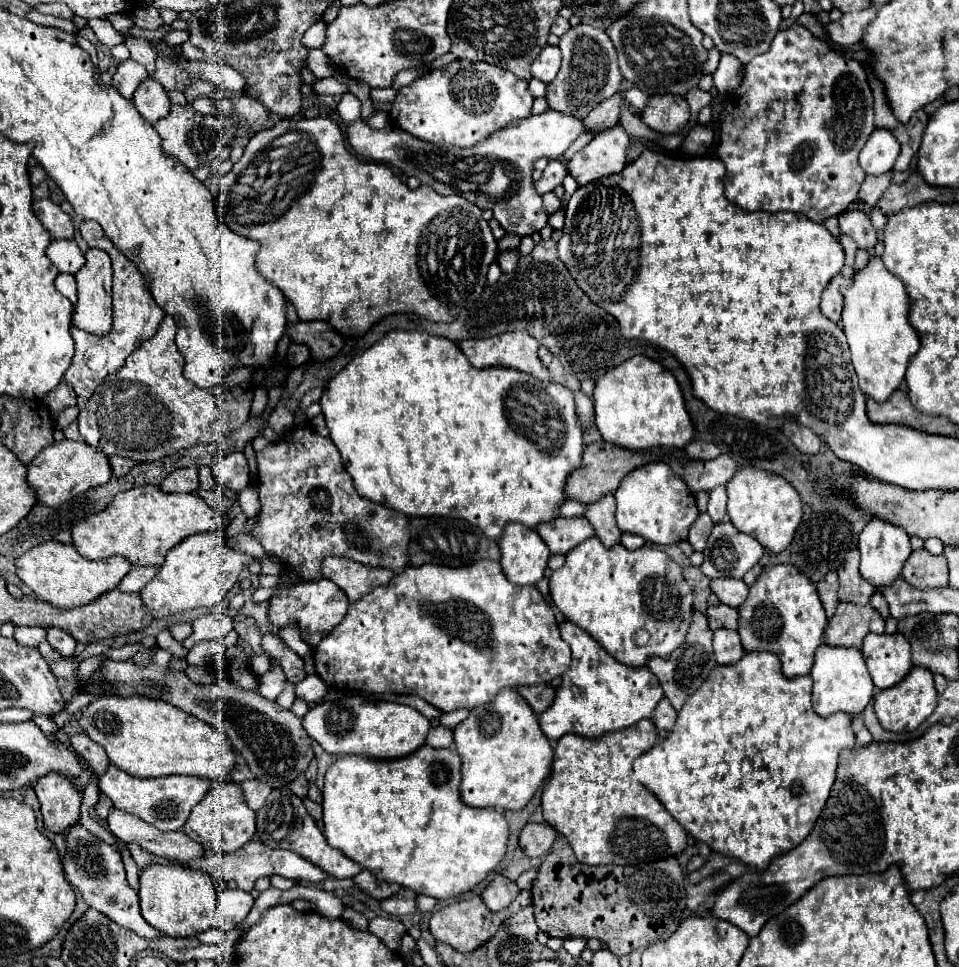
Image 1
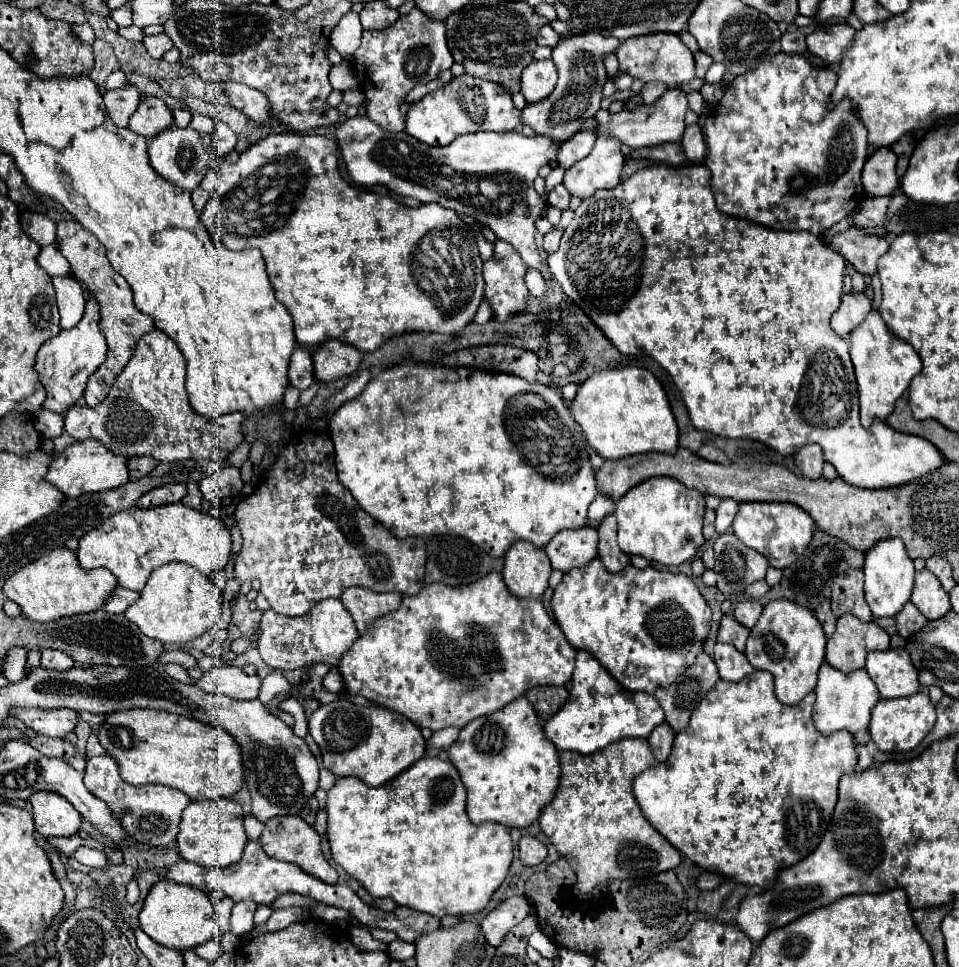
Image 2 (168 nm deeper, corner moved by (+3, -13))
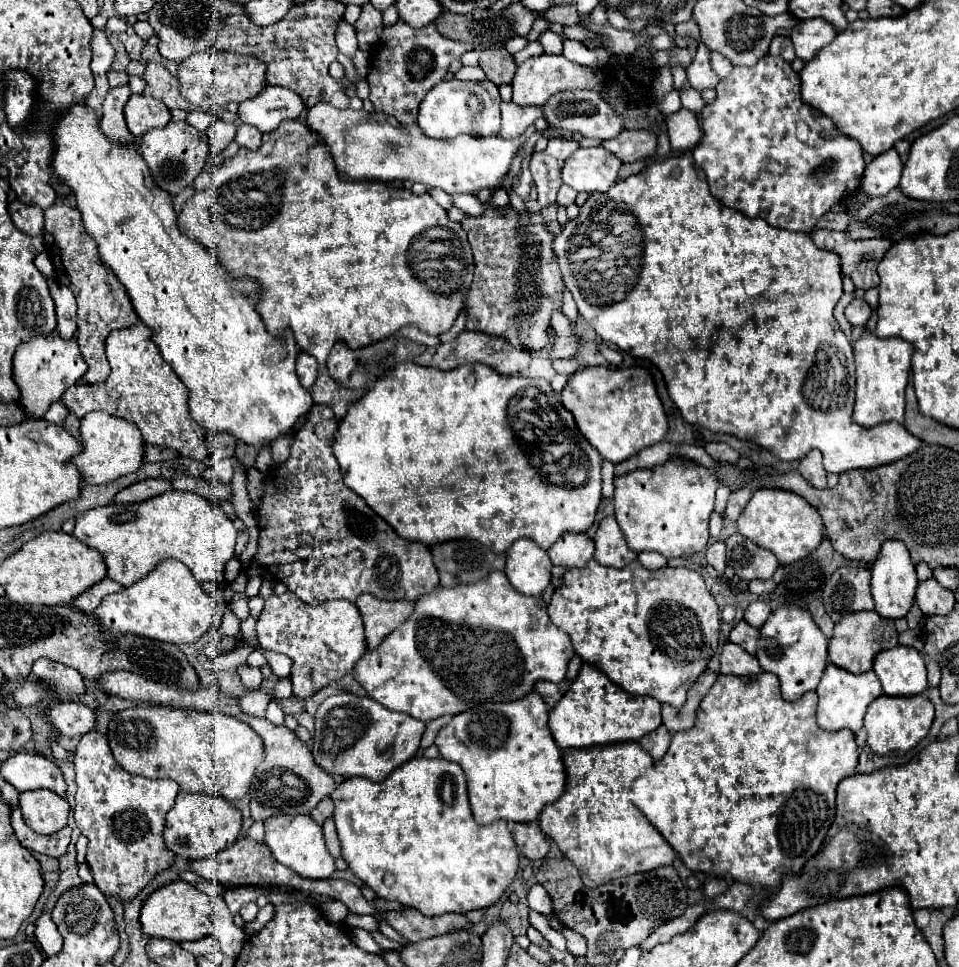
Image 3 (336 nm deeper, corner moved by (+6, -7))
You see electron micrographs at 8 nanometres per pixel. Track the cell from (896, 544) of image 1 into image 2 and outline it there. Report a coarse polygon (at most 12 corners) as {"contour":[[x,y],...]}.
{"contour":[[901,539],[865,553],[865,597],[875,617],[911,597],[913,561]]}

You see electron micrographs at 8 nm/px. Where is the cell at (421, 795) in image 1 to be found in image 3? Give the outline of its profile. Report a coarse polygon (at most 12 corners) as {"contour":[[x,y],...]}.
{"contour":[[414,757],[332,793],[342,857],[422,915],[494,905],[518,871],[460,765]]}

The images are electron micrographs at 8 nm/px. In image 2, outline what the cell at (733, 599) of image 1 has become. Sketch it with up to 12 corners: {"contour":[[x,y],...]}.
{"contour":[[739,601],[735,619],[747,629],[759,619],[763,605],[759,601]]}

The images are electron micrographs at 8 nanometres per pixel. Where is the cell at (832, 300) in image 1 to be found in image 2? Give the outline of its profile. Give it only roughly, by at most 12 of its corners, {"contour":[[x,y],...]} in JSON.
{"contour":[[843,293],[831,327],[847,337],[871,311],[865,293]]}

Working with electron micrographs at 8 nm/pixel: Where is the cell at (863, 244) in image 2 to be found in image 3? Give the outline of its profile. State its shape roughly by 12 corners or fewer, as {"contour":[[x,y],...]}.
{"contour":[[812,233],[818,249],[840,255],[842,273],[864,291],[880,283],[876,267],[894,243]]}

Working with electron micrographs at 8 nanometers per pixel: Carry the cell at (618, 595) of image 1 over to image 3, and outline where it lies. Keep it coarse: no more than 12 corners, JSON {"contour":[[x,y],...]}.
{"contour":[[686,567],[568,569],[548,605],[584,663],[682,707],[720,609]]}

